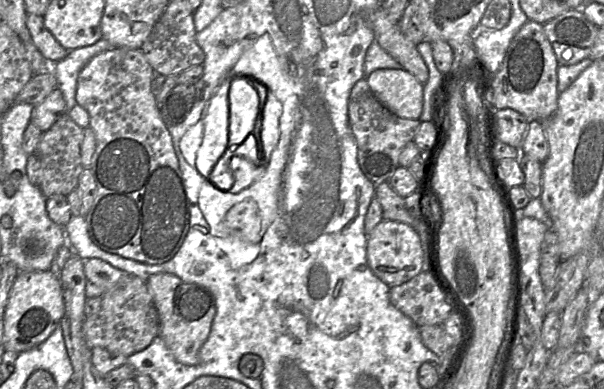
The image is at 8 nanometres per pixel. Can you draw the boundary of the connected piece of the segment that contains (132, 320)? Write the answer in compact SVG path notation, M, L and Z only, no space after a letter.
M127 274L118 285L102 295L99 312L86 318L83 325L90 349L101 347L129 357L148 347L159 336L159 315L146 282Z

